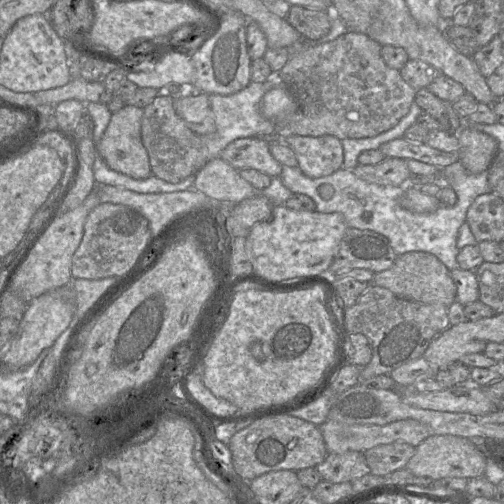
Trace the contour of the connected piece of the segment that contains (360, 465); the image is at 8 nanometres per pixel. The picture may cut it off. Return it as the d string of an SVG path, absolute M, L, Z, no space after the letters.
M359 451L328 453L315 469L322 480L331 483L352 482L370 473L364 453Z

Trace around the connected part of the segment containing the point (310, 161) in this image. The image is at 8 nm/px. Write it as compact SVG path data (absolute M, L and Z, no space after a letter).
M289 135L282 138L294 151L298 168L309 178L331 175L343 165L342 142L335 136Z

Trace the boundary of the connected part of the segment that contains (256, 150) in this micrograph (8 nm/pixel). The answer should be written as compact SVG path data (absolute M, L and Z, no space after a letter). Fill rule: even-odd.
M260 137L236 139L218 157L237 170L255 169L271 178L279 177L282 172L282 165L271 155L269 144Z

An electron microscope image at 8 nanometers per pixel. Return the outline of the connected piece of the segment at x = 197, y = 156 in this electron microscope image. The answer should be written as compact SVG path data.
M158 90L158 95L143 109L141 120L141 139L148 153L151 173L170 183L194 176L207 163L203 140L177 115L174 101L174 97Z

